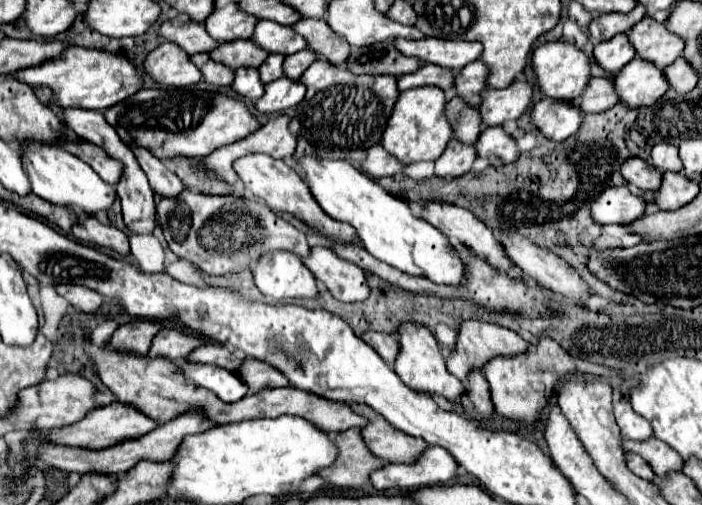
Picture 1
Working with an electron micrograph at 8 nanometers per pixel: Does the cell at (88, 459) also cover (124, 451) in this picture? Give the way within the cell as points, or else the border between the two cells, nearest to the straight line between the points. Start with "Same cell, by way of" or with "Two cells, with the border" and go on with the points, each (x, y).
Same cell, by way of (106, 457)

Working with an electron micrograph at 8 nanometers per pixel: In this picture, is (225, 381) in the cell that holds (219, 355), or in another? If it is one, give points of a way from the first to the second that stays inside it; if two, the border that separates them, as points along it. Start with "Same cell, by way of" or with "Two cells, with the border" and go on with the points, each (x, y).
Two cells, with the border (182, 361), (194, 365), (200, 364), (218, 366), (219, 368), (230, 370), (231, 372), (236, 371)

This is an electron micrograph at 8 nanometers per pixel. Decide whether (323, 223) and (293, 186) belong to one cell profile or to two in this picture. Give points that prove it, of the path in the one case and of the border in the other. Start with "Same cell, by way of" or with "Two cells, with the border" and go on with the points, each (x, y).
Same cell, by way of (308, 202)

